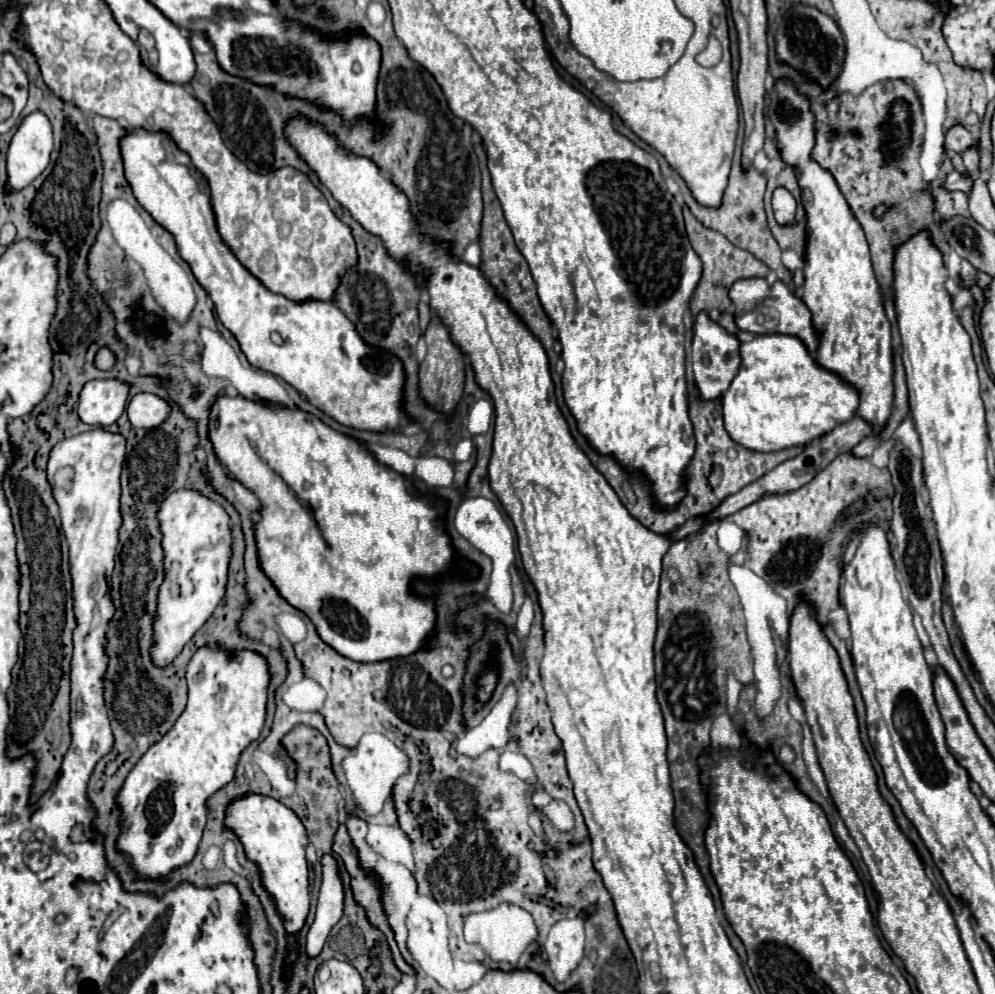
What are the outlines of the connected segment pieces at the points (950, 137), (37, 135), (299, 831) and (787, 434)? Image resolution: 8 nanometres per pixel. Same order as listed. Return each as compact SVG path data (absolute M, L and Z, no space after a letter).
M960 126L950 128L946 134L946 152L948 154L956 154L956 152L962 154L968 148L978 148L978 140Z
M30 112L18 126L10 148L8 148L8 179L6 191L17 192L32 183L50 164L50 156L54 147L52 126L44 112Z
M246 794L236 798L226 810L226 826L236 832L244 844L246 856L260 866L264 886L274 896L288 934L296 934L310 910L306 828L300 818L282 802L268 796Z
M784 334L758 336L752 342L744 342L740 346L740 354L742 354L740 370L732 380L730 388L722 394L722 406L724 426L730 438L742 444L744 448L752 448L756 452L774 452L792 446L804 446L832 432L836 426L848 422L858 410L860 402L858 390L840 376L836 376L834 372L822 368L816 362L816 358L808 352L804 342L796 336Z

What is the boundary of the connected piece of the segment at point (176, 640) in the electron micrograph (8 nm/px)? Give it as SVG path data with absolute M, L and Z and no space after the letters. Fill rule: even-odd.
M176 490L160 510L160 524L166 536L166 564L172 572L158 593L151 656L156 666L168 664L184 644L204 626L226 594L228 566L232 558L232 526L222 504L202 496L198 490Z

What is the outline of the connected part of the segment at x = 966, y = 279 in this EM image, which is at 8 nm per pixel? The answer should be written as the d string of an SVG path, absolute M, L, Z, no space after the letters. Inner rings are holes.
M963 259L961 265L960 276L962 279L962 285L964 287L971 287L973 284L976 284L975 281L976 269L968 262L968 260Z

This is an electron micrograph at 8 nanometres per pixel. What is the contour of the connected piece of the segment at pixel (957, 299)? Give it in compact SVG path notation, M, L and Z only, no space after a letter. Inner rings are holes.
M962 288L958 294L952 296L952 302L954 302L954 308L960 310L960 308L966 308L966 306L974 306L974 296L970 290Z

